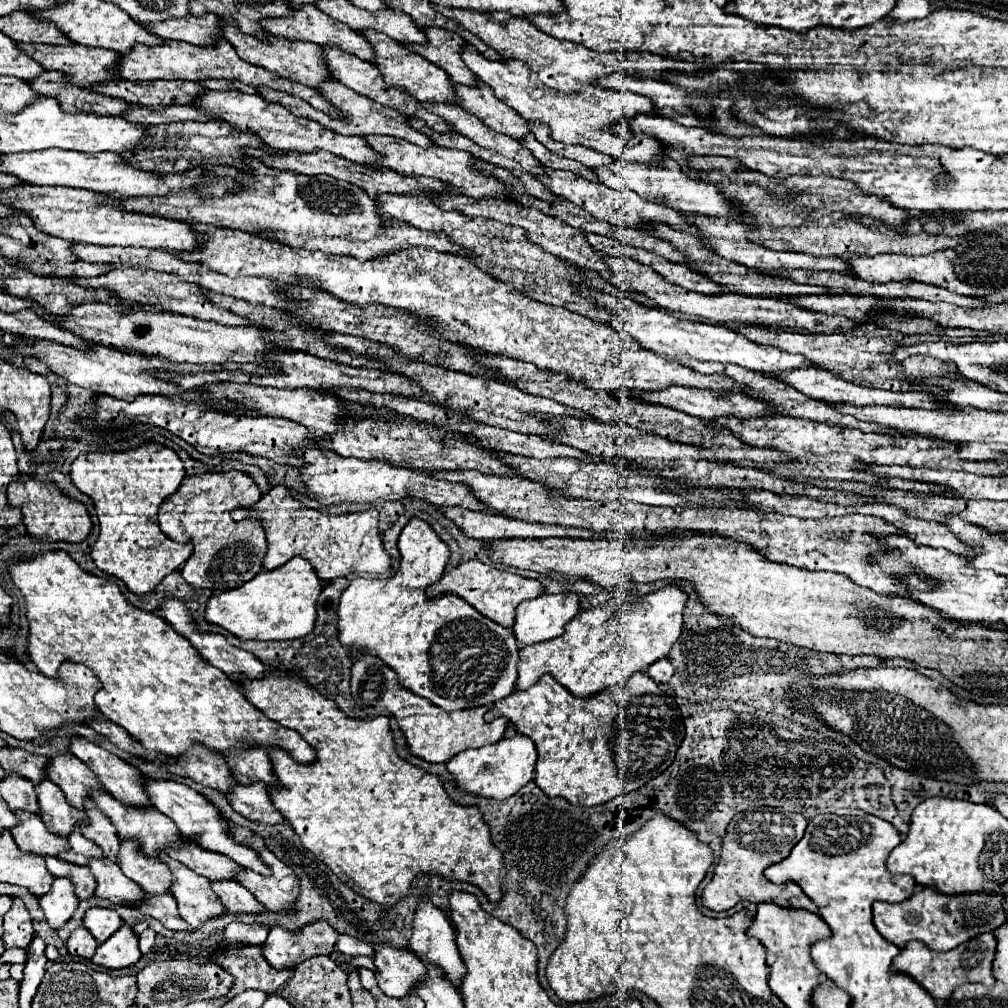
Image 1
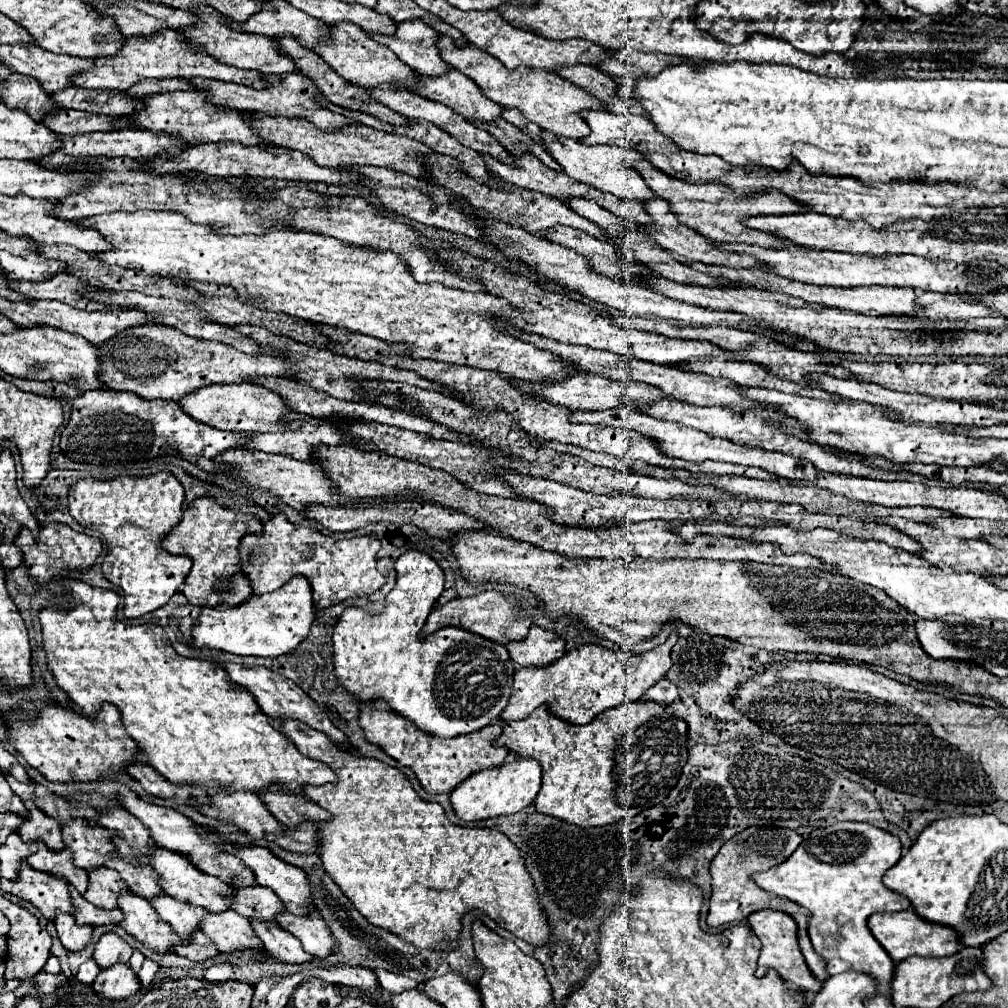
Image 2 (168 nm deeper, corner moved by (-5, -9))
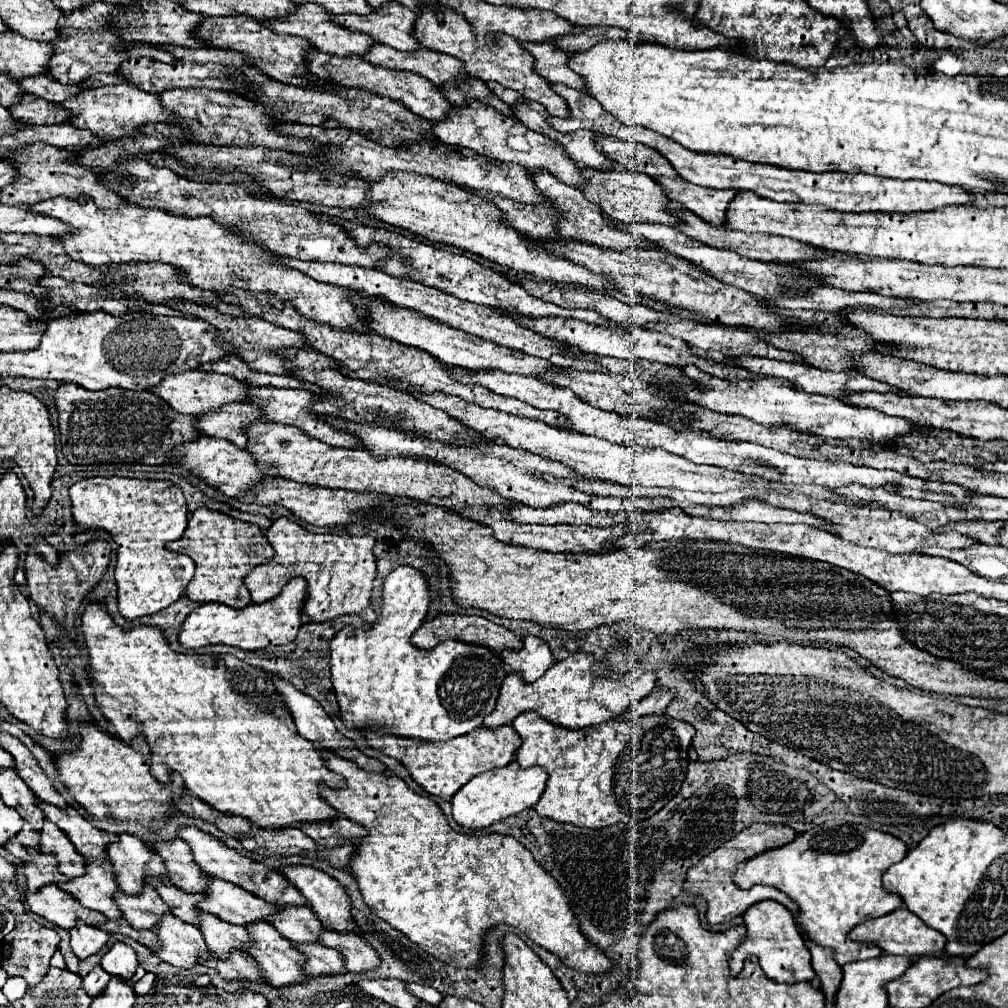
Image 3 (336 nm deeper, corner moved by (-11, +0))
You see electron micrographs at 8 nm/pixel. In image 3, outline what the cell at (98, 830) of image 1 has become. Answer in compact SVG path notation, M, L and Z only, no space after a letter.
M150 877L148 881L158 893L160 897L172 907L172 913L174 917L182 919L182 921L188 921L192 925L198 925L198 901L200 901L200 895L190 895L190 893L184 893L182 889L174 889L172 885L166 887L160 879L156 877Z

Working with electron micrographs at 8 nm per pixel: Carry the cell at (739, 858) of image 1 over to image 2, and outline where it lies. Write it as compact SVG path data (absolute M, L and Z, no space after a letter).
M750 826L748 830L742 830L740 834L736 834L736 838L728 840L720 852L714 856L712 864L710 864L710 874L712 874L712 898L710 898L710 912L708 912L708 926L722 926L722 924L730 924L730 922L740 922L744 918L748 918L754 910L764 910L764 908L772 908L772 910L782 910L786 914L790 914L796 924L798 924L798 942L802 948L802 954L808 962L808 968L812 970L812 974L822 982L826 978L824 972L824 960L814 954L814 948L810 944L808 938L808 922L810 922L810 914L808 910L804 910L800 904L790 902L788 898L780 898L776 894L764 892L762 888L756 886L756 882L750 880L750 876L758 870L766 870L772 866L778 866L782 862L788 860L788 856L792 856L792 852L802 844L802 836L796 830L790 828L770 828L770 826Z

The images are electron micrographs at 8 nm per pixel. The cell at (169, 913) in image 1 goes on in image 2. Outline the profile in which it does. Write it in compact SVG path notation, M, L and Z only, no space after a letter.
M196 930L188 942L176 946L176 952L180 956L186 956L186 958L194 960L194 962L202 962L206 958L216 956L218 948L212 944L212 940L208 940L206 934L202 934L202 930Z

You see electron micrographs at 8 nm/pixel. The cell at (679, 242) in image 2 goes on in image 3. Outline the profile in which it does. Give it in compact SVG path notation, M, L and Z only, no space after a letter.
M582 167L580 173L584 177L580 191L586 195L588 201L600 205L600 209L606 217L610 217L614 221L622 221L622 223L648 221L648 223L662 223L662 225L670 225L670 227L676 225L676 217L666 211L666 205L670 203L670 199L666 197L662 187L658 187L654 181L650 181L650 177L622 169L622 167L612 169L612 171Z

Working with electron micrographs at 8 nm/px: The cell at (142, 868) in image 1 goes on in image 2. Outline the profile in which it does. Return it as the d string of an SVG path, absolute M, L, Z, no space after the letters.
M160 894L160 898L152 898L152 908L160 914L162 920L166 920L174 928L174 932L184 942L192 938L192 930L200 928L200 922L206 914L206 910L200 910L200 906L180 902L170 894Z

